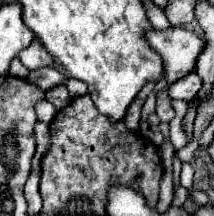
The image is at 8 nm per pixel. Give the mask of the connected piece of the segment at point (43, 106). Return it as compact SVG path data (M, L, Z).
M39 100L39 102L35 104L35 114L37 114L37 120L49 124L49 120L53 120L53 116L55 116L55 108L53 108L51 102Z

